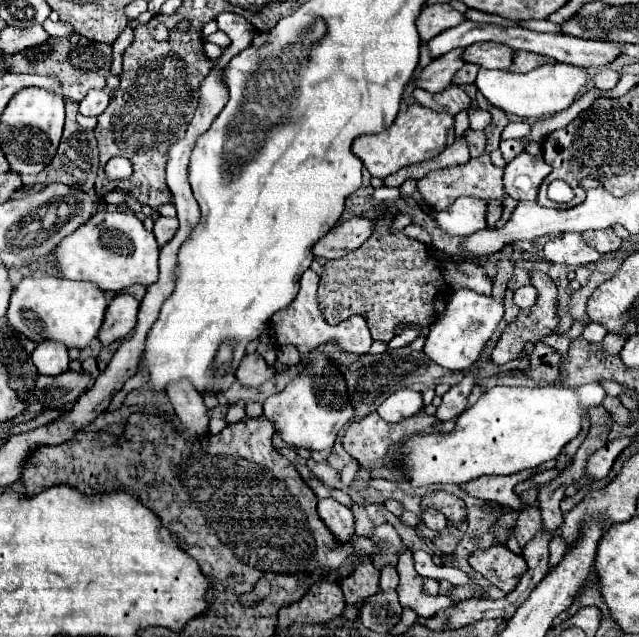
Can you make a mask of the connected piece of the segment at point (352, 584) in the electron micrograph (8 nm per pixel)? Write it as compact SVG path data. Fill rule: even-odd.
M364 559L358 569L354 571L354 575L350 575L348 579L342 581L342 593L346 599L346 609L344 609L344 617L350 621L358 619L358 601L364 601L370 595L376 595L378 591L378 579L380 579L380 571L372 565L372 561Z

